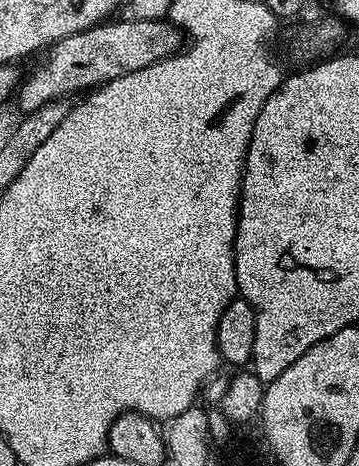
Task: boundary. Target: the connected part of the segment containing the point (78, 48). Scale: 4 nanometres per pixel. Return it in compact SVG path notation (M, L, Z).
M114 18L97 24L95 28L56 41L41 57L43 60L39 62L38 69L25 73L18 85L16 101L22 107L21 111L28 113L40 110L44 102L73 97L73 92L85 93L97 89L113 80L121 80L124 74L145 72L148 66L160 64L169 56L179 55L182 40L183 33L166 20Z

